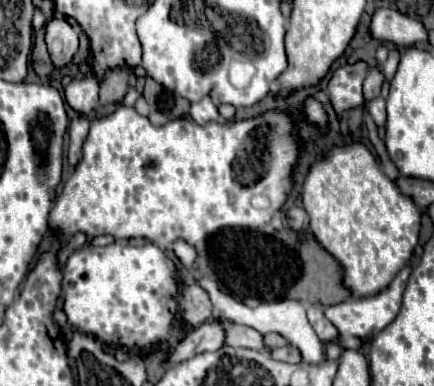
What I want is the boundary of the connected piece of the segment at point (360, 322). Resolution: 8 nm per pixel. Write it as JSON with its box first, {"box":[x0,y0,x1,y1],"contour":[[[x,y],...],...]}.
{"box":[325,266,409,348],"contour":[[[405,266],[397,276],[395,280],[385,288],[381,290],[379,294],[375,296],[367,296],[367,298],[357,298],[357,300],[345,300],[345,302],[339,302],[335,306],[329,306],[325,310],[325,316],[327,320],[339,330],[341,334],[341,346],[343,348],[359,348],[361,346],[361,338],[369,338],[373,336],[375,332],[379,334],[389,322],[393,322],[393,318],[397,316],[397,310],[401,308],[401,296],[403,296],[403,290],[405,290],[405,282],[409,278],[409,266]]]}

